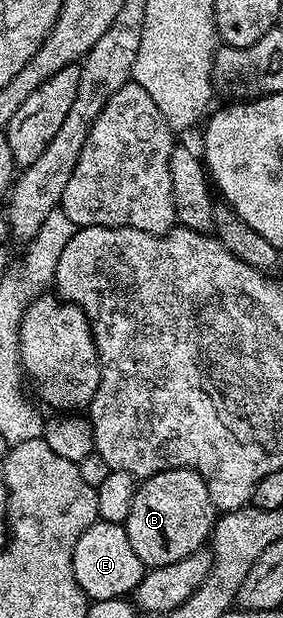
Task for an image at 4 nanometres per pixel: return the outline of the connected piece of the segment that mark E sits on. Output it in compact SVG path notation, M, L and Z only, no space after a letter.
M100 520L81 532L73 552L73 572L88 599L100 602L130 595L143 579L145 567L137 552L133 552L133 544L129 544L126 525Z

